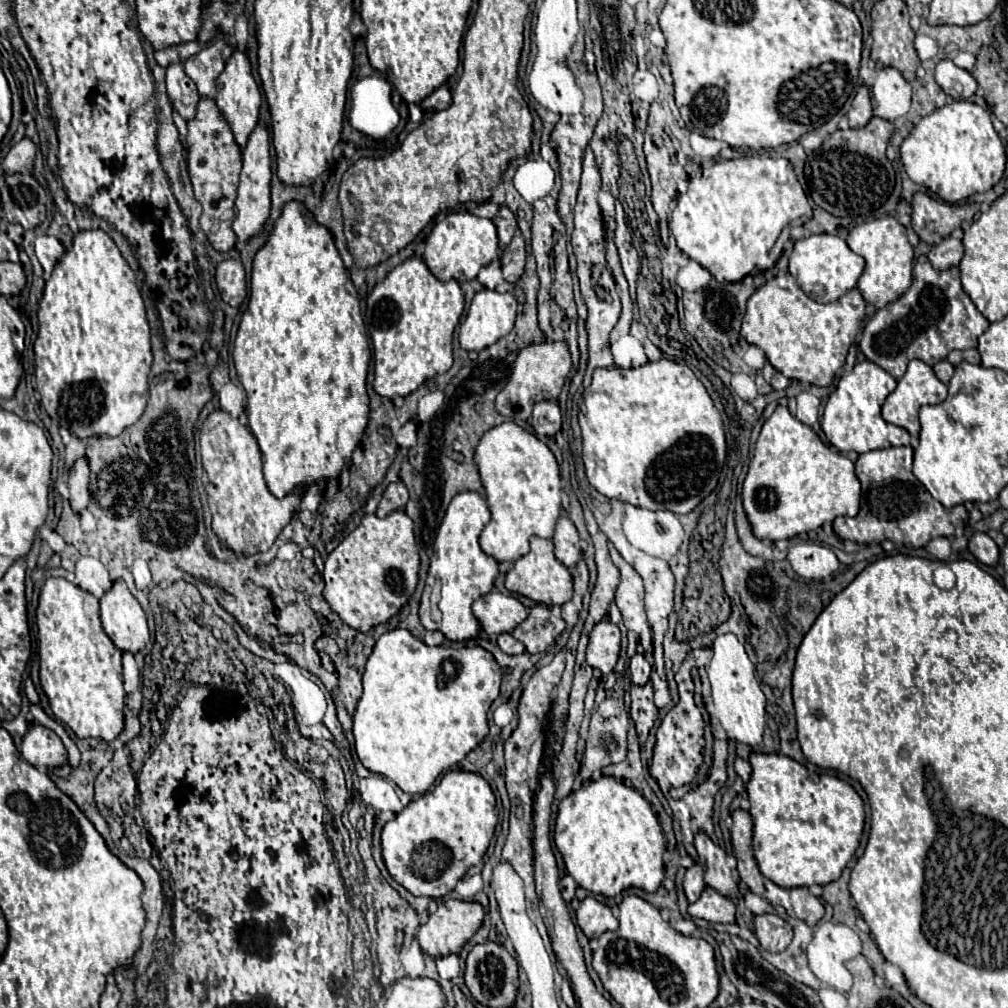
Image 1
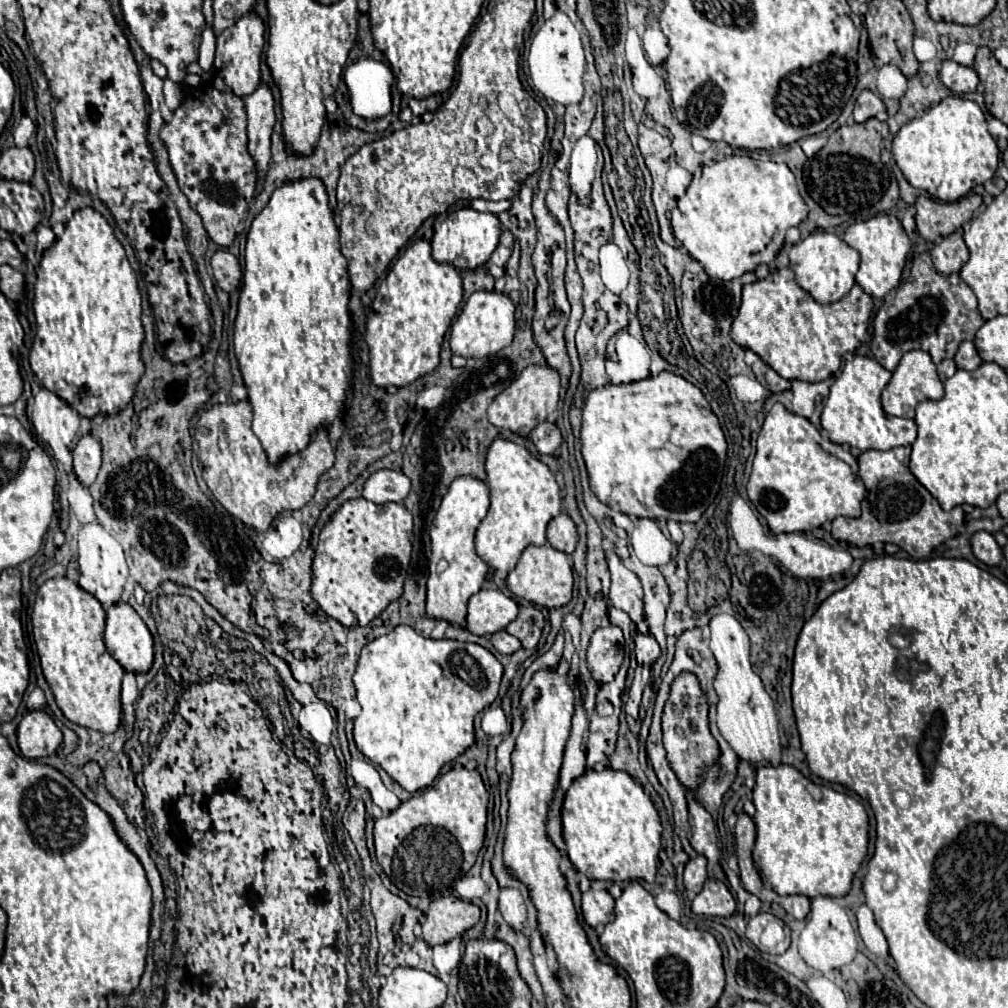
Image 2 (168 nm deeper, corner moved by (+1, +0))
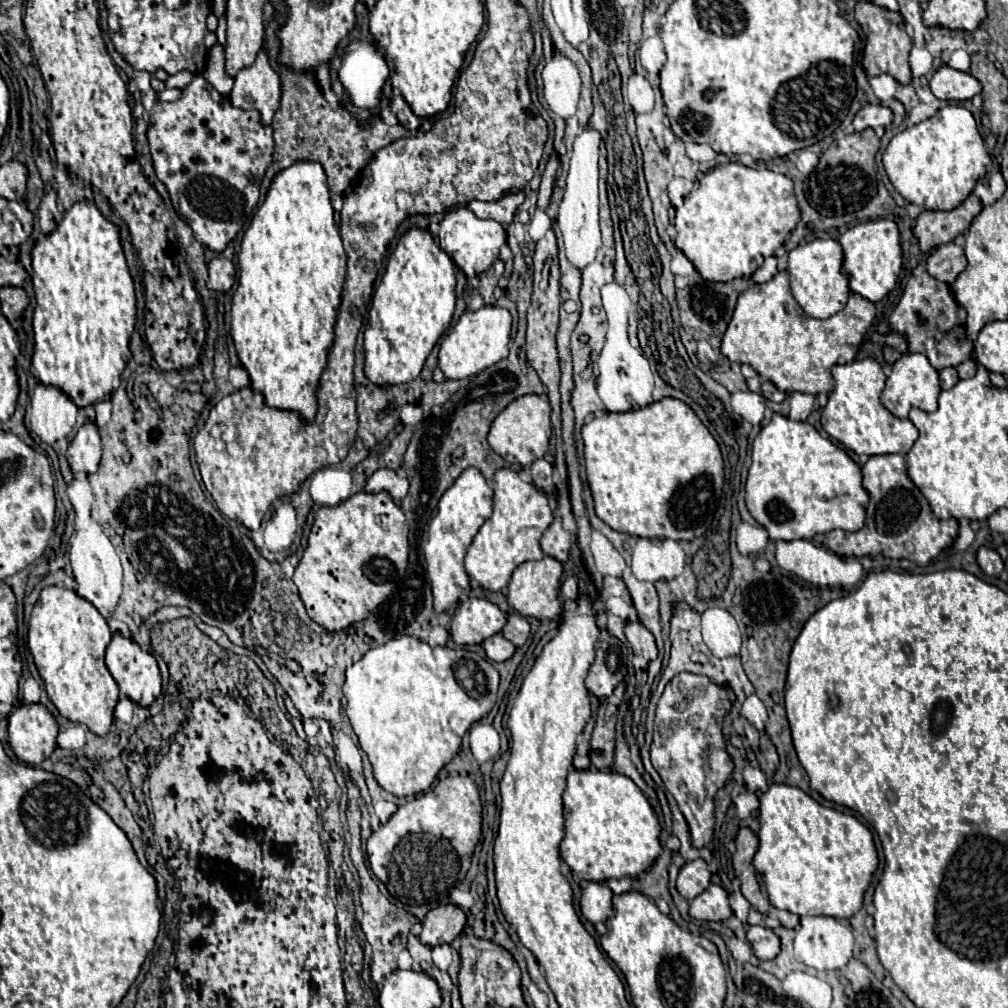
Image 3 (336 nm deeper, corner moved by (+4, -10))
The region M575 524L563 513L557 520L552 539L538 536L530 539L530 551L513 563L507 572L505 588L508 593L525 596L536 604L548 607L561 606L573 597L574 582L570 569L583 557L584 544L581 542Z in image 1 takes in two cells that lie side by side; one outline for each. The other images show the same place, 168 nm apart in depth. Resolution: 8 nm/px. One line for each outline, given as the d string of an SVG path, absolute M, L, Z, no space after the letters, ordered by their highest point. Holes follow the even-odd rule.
M563 513L557 520L555 532L552 536L554 542L554 556L563 563L567 569L576 566L583 557L584 544L581 542L575 524Z
M538 536L530 539L530 551L513 563L504 583L508 593L525 596L536 604L548 607L561 606L573 597L574 582L570 569L555 558L553 540Z

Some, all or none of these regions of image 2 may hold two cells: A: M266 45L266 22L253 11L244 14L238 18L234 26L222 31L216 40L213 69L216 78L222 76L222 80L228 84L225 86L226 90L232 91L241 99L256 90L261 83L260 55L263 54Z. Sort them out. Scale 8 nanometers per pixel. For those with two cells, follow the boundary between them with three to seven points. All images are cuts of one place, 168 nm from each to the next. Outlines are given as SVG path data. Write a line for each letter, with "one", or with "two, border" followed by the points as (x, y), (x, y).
A: one

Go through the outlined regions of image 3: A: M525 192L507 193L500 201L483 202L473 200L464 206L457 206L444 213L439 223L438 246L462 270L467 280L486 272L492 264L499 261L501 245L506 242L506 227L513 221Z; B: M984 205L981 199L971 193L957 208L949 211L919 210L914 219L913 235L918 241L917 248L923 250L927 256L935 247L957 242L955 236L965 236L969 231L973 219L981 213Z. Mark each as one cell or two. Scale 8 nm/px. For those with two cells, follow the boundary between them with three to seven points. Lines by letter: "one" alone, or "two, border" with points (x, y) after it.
A: two, border (466, 204), (479, 218), (494, 219), (505, 227)
B: one

